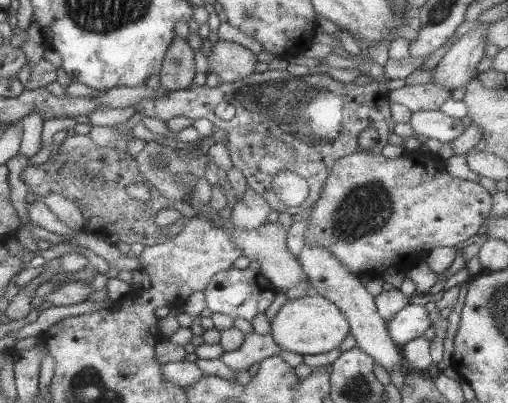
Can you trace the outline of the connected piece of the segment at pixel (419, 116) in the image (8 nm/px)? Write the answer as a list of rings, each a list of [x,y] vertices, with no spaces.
[[[440,109],[411,112],[408,122],[414,134],[419,133],[441,143],[451,141],[464,130],[459,119],[447,117]]]

